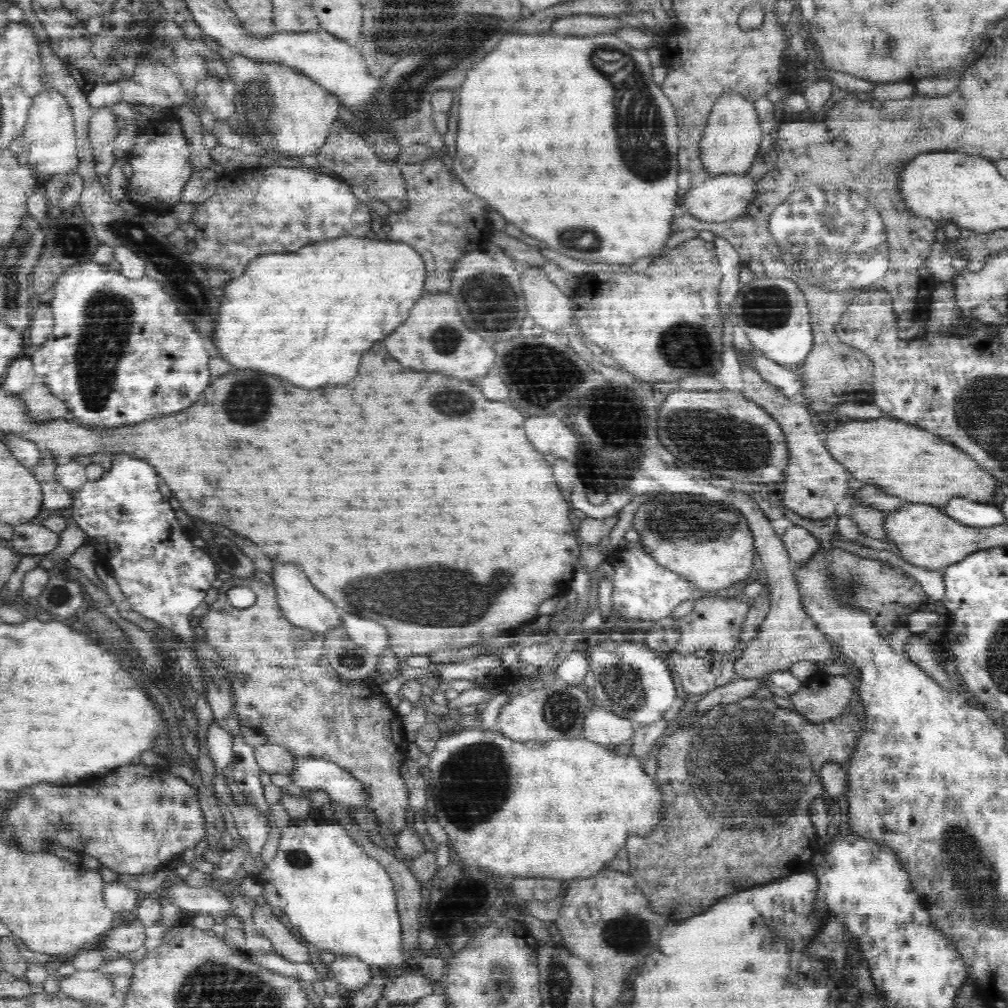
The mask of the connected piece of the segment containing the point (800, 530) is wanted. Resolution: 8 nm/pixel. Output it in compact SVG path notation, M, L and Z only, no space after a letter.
M798 523L788 527L781 539L795 565L807 563L807 560L819 550L821 545L808 528Z

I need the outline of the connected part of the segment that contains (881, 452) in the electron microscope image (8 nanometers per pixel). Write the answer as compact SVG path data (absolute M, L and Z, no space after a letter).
M890 417L876 419L854 419L845 422L839 428L823 436L827 451L850 472L850 477L859 485L873 485L880 487L890 496L898 496L910 503L922 503L930 506L946 506L950 498L961 496L974 502L992 500L992 494L996 492L997 476L985 470L982 463L978 463L970 454L956 448L950 440L944 439L926 428L916 428L908 424L902 424L902 420Z

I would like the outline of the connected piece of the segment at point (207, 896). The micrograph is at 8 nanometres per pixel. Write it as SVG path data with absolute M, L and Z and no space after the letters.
M183 882L174 884L163 892L170 904L184 911L214 915L218 919L227 916L227 914L235 916L233 911L229 911L232 897L224 896L212 888L192 888Z

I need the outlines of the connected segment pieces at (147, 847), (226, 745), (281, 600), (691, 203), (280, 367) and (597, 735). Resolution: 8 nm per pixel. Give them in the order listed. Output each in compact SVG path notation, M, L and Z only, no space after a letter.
M142 763L122 765L118 772L115 769L112 772L118 776L118 782L106 775L106 780L92 786L28 786L26 798L6 804L8 814L2 822L2 836L8 840L10 836L18 836L20 850L24 848L26 852L40 852L46 844L60 844L76 852L86 852L118 875L156 872L160 864L167 864L166 860L172 860L186 848L194 848L202 840L206 834L206 819L200 803L196 802L197 790L182 778L174 778L158 766L142 766Z
M213 722L206 732L206 744L217 776L223 776L223 771L233 759L233 738L227 729Z
M278 564L274 570L274 588L276 588L277 604L282 609L283 616L294 626L304 627L308 630L319 631L322 634L334 630L342 625L343 618L337 606L322 596L306 578L302 570L290 564Z
M736 174L708 176L684 195L682 208L687 214L702 222L722 222L744 214L748 202L756 200L758 194L760 194L758 182L752 182L748 176Z
M350 234L346 238L338 238L332 242L306 246L306 248L292 252L292 254L266 254L266 256L260 256L260 258L248 262L246 272L222 285L224 296L219 297L220 312L214 319L214 338L212 341L208 341L208 346L213 354L224 359L227 363L230 362L236 370L250 368L250 370L264 370L266 374L280 374L280 378L288 378L288 382L292 382L294 386L308 386L308 390L314 390L316 386L324 386L324 382L332 382L336 386L346 384L348 380L352 380L356 376L362 352L368 350L376 340L386 338L390 332L394 332L394 328L399 328L403 324L403 320L408 318L416 301L427 293L426 278L426 263L423 261L422 255L410 243L400 239L397 241L396 239L378 241L368 239L365 235L352 238L352 234Z
M595 702L586 713L584 720L584 738L608 750L628 742L634 736L636 725L631 720L620 718L619 715L606 707L597 706Z

